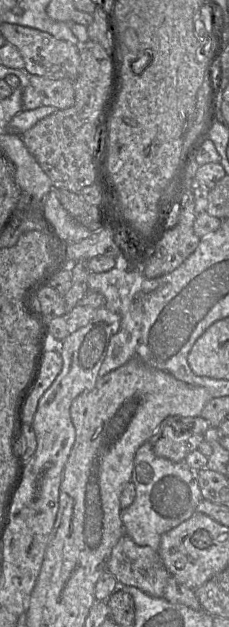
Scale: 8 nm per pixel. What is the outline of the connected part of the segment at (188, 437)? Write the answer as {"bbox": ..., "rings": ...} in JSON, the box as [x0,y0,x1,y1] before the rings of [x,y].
{"bbox":[152,425,203,462],"rings":[[[167,425],[160,436],[152,440],[153,452],[158,457],[180,462],[185,460],[189,453],[197,449],[203,440],[203,434],[191,434],[187,430],[176,432]]]}

